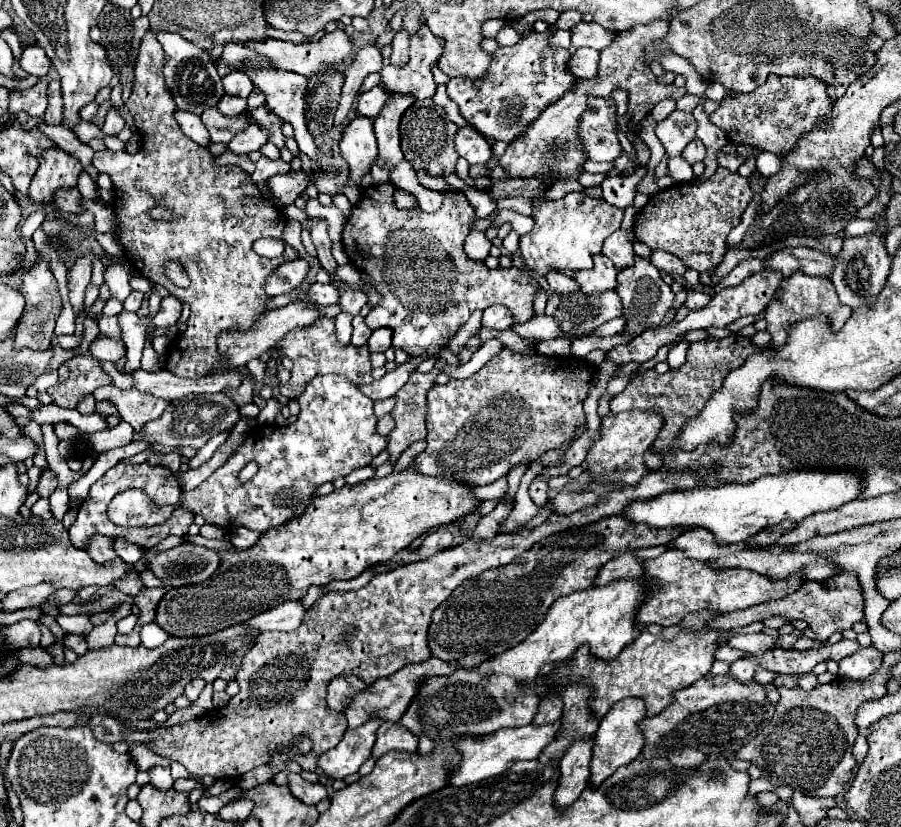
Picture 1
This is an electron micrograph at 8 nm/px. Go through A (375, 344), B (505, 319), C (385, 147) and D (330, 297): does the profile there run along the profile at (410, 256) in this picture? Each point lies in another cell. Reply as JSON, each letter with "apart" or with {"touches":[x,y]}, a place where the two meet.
{"A":{"touches":[389,328]},"B":{"touches":[505,308]},"C":{"touches":[382,183]},"D":"apart"}

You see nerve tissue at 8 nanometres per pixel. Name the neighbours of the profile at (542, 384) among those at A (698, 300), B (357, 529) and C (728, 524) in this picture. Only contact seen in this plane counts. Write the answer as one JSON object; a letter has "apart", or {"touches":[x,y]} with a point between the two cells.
{"A":"apart","B":{"touches":[439,477]},"C":"apart"}

